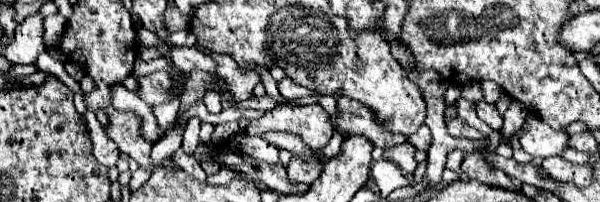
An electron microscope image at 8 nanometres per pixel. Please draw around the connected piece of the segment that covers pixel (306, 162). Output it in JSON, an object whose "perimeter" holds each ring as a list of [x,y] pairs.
{"perimeter":[[[292,157],[290,159],[290,165],[286,167],[288,169],[288,177],[292,183],[306,183],[306,185],[312,185],[318,175],[322,173],[322,159],[298,159],[298,157]]]}

